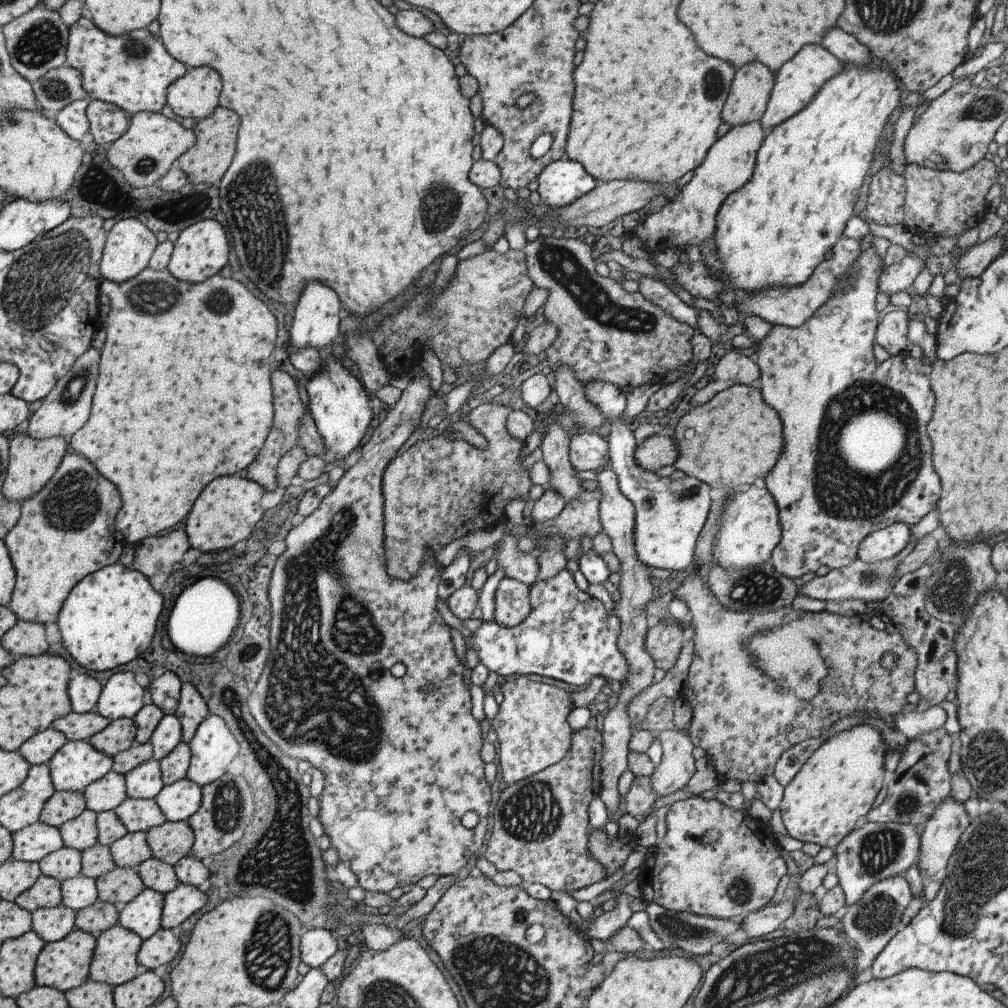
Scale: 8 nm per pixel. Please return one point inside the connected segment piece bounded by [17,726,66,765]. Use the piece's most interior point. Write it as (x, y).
(38, 749)

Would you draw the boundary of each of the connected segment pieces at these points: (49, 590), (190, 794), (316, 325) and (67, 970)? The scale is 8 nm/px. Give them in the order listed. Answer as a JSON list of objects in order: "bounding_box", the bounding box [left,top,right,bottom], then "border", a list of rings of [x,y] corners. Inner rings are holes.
[{"bounding_box":[2,450,125,625],"border":[[[67,450],[51,478],[19,506],[18,519],[2,538],[14,570],[14,587],[7,606],[17,619],[44,625],[45,622],[54,622],[59,607],[75,584],[88,574],[117,562],[125,544],[123,535],[114,525],[121,498],[115,486],[99,476],[83,456]]]},{"bounding_box":[152,778,200,821],"border":[[[186,778],[179,779],[163,785],[152,799],[166,821],[186,821],[200,805],[200,787]]]},{"bounding_box":[288,282,341,350],"border":[[[311,282],[311,284],[307,284],[307,288],[303,288],[303,292],[299,294],[299,298],[293,305],[294,312],[288,333],[289,345],[297,348],[309,347],[316,350],[329,346],[338,334],[337,329],[341,318],[339,316],[341,304],[339,304],[335,292],[321,282]]]},{"bounding_box":[35,928,95,993],"border":[[[75,928],[61,940],[45,943],[35,959],[35,986],[53,987],[64,993],[83,984],[88,980],[88,966],[95,944],[94,936]]]}]

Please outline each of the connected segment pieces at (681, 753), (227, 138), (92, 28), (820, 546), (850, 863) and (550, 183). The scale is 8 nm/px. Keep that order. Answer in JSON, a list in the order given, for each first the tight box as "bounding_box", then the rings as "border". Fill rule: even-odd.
[{"bounding_box":[650,729,694,796],"border":[[[663,729],[657,733],[662,757],[659,766],[650,774],[652,791],[656,796],[675,792],[693,776],[694,760],[691,757],[693,744],[684,729]]]},{"bounding_box":[175,106,239,185],"border":[[[217,106],[215,112],[211,112],[207,118],[196,121],[192,128],[195,133],[195,142],[191,145],[191,148],[188,148],[176,158],[175,164],[186,176],[189,183],[213,185],[223,176],[223,172],[231,164],[237,126],[239,126],[237,114],[227,110],[227,108],[221,108],[221,106]]]},{"bounding_box":[65,17,185,115],"border":[[[79,17],[69,28],[65,64],[80,72],[88,99],[102,100],[134,115],[139,111],[159,113],[166,103],[166,88],[185,72],[185,66],[171,58],[161,40],[147,29],[137,29],[119,36],[99,30],[91,19]]]},{"bounding_box":[756,234,939,580],"border":[[[867,234],[859,241],[860,253],[852,264],[849,283],[839,285],[830,299],[817,307],[799,326],[772,325],[770,332],[756,344],[759,394],[763,396],[765,404],[779,414],[783,424],[783,448],[779,460],[765,476],[765,488],[773,496],[781,526],[779,542],[771,551],[769,561],[778,573],[791,580],[807,572],[815,572],[819,566],[828,566],[830,570],[846,567],[856,559],[859,543],[870,532],[901,521],[911,527],[935,508],[939,500],[939,478],[931,468],[931,444],[925,434],[925,426],[933,408],[930,387],[932,368],[904,352],[875,362],[871,351],[878,319],[877,311],[874,310],[876,282],[882,270],[881,260],[871,244],[872,236]],[[871,410],[899,420],[905,430],[905,446],[901,456],[889,468],[885,468],[887,472],[883,470],[879,476],[865,478],[865,474],[851,468],[841,456],[839,436],[853,416]],[[817,450],[825,450],[825,462],[821,456],[817,456]]]},{"bounding_box":[833,821,919,905],"border":[[[860,821],[853,827],[833,848],[834,873],[843,891],[845,905],[856,903],[874,882],[906,871],[911,864],[915,864],[919,839],[912,825]]]},{"bounding_box":[534,157,596,209],"border":[[[565,157],[547,164],[534,180],[537,181],[536,191],[542,207],[553,209],[568,207],[596,185],[581,164]]]}]

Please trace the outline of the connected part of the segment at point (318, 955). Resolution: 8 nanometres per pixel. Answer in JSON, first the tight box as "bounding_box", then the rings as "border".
{"bounding_box":[298,926,338,969],"border":[[[310,926],[310,929],[305,929],[300,935],[298,948],[300,960],[311,969],[317,969],[338,950],[334,935],[323,926]]]}

